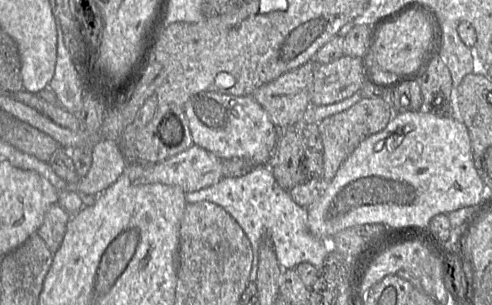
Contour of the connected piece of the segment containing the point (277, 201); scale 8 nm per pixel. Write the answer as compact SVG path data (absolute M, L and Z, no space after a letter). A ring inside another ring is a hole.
M269 165L255 166L249 173L235 178L223 177L210 187L186 193L187 204L209 201L222 207L242 228L252 248L250 282L256 282L259 245L268 236L273 243L277 261L283 270L295 269L300 263L310 263L318 270L330 252L328 239L313 236L308 229L307 208L296 204L288 191L276 181Z

